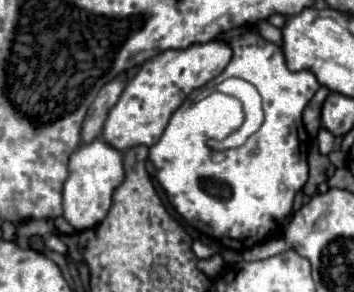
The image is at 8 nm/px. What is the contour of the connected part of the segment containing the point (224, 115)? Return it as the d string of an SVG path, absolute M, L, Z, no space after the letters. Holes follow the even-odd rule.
M234 28L216 40L224 40L232 48L230 64L220 76L206 84L210 94L204 100L192 104L192 98L188 98L172 114L162 138L150 148L150 160L168 202L184 220L220 246L242 252L264 242L282 220L292 214L294 196L308 180L308 136L302 110L320 84L310 70L290 72L280 46L264 40L256 30ZM232 76L244 78L258 88L266 118L262 128L252 134L244 146L226 150L226 160L212 162L212 150L206 146L206 140L226 138L244 120L240 102L214 90L216 84ZM256 146L260 152L250 154Z

